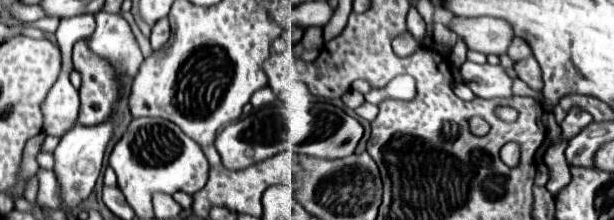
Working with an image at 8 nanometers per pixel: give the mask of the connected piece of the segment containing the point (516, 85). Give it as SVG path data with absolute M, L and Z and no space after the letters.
M512 79L512 93L514 93L514 95L530 95L530 97L542 101L542 93L532 91L532 89L530 89L524 81L520 81L520 79Z

